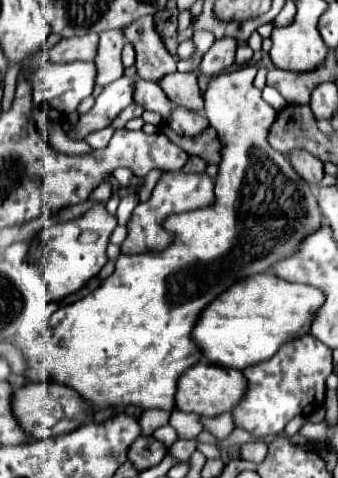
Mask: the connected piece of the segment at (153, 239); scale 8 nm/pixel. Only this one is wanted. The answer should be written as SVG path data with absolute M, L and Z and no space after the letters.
M165 173L153 189L153 195L147 203L139 203L133 211L133 217L127 225L129 235L121 245L121 253L143 253L151 249L165 249L171 241L169 235L161 229L161 221L171 213L183 213L189 209L199 209L213 203L213 179L207 173L183 175L183 173Z

